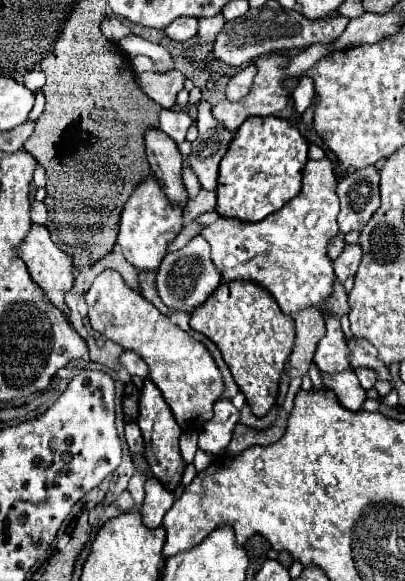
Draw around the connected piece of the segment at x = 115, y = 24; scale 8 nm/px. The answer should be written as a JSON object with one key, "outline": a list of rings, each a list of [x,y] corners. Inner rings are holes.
{"outline":[[[106,17],[102,23],[102,31],[106,31],[112,37],[112,41],[120,41],[122,37],[134,35],[134,31],[130,27],[126,27],[118,17]]]}

